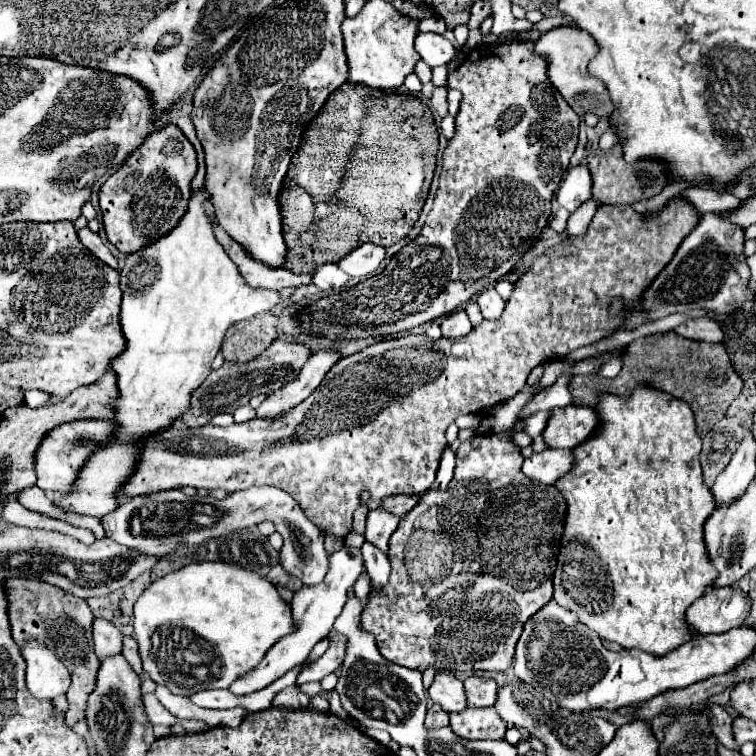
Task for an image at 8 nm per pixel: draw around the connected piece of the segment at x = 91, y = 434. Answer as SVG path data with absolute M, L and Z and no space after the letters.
M86 419L86 421L72 421L64 423L62 427L54 427L46 439L42 441L38 453L36 453L36 473L38 473L38 487L44 491L60 491L68 493L74 489L76 479L86 465L86 459L90 455L106 445L116 435L116 423L102 421L102 419Z

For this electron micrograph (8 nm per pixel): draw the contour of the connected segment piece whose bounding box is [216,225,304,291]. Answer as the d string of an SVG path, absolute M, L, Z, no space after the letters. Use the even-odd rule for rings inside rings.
M220 225L216 229L216 237L224 245L228 255L232 255L232 259L236 261L236 265L248 285L252 285L256 289L264 287L264 289L280 291L280 289L296 287L300 283L304 283L304 277L298 277L284 267L266 267L264 263L256 263L256 259L250 259L250 255L246 255L246 249L240 243L234 243L234 239L230 239L230 235L226 235Z

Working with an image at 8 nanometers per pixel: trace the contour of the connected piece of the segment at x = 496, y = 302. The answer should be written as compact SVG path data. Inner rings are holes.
M488 287L486 291L478 293L476 301L478 301L480 309L482 309L484 319L492 319L492 321L494 321L494 319L498 319L498 317L502 315L504 305L506 305L506 301L498 295L498 291L496 291L494 287Z

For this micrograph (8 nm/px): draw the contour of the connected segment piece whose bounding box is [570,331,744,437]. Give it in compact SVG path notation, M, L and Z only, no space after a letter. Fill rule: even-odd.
M668 331L660 337L650 335L640 341L630 343L622 355L622 363L624 363L622 371L614 379L602 379L596 375L576 375L570 385L574 405L596 407L598 395L602 391L616 393L616 395L628 395L634 391L638 383L646 383L678 399L688 401L696 415L696 431L700 437L704 437L720 419L724 419L726 409L740 395L744 387L744 381L734 371L730 357L726 353L726 347L722 343L686 339L678 335L676 331Z

